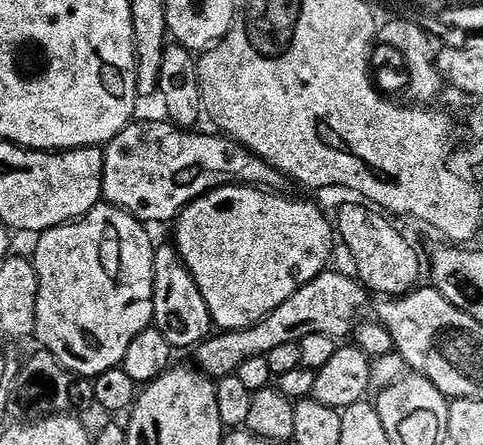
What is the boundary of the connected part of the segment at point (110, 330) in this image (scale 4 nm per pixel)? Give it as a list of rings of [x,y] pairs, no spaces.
[[[100,204],[92,208],[82,218],[67,222],[64,226],[55,226],[51,230],[44,230],[38,235],[39,243],[35,246],[35,254],[33,253],[35,271],[39,277],[34,337],[39,338],[38,345],[46,350],[52,358],[58,360],[59,365],[72,375],[84,374],[87,380],[93,380],[99,374],[122,367],[125,352],[129,352],[129,344],[133,344],[133,340],[137,340],[137,336],[141,336],[141,332],[152,329],[155,321],[155,313],[153,312],[153,260],[155,259],[156,243],[151,242],[147,230],[148,227],[129,212],[110,204]]]

